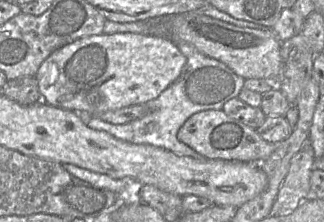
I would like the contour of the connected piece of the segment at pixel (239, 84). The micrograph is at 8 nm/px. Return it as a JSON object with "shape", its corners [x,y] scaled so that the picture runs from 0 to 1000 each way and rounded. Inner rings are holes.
{"shape":[[[556,189],[543,207],[577,266],[568,320],[485,441],[448,464],[460,495],[454,518],[389,559],[346,559],[287,527],[272,505],[235,505],[247,536],[278,577],[324,590],[380,635],[414,649],[463,649],[515,671],[552,703],[639,721],[639,712],[559,640],[546,622],[546,599],[596,514],[630,495],[679,495],[704,450],[735,437],[750,401],[756,356],[725,333],[685,279],[617,239],[590,198]]]}

